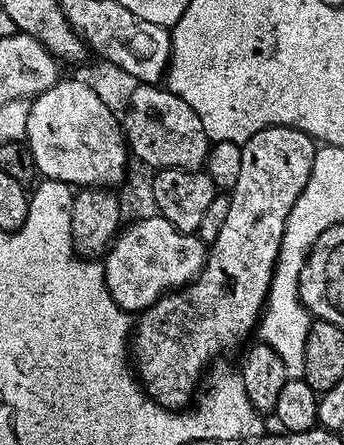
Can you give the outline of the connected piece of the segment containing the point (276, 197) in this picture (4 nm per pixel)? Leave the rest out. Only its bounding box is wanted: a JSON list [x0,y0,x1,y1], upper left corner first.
[132,126,316,410]

